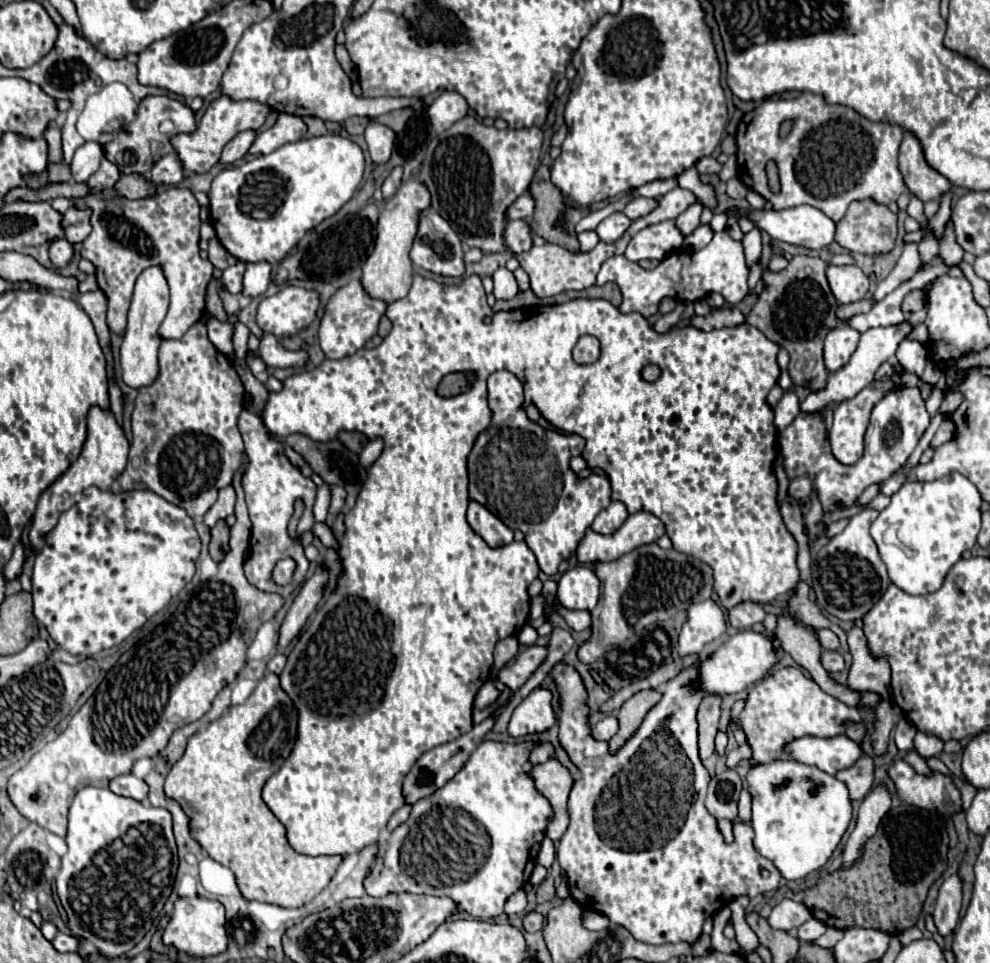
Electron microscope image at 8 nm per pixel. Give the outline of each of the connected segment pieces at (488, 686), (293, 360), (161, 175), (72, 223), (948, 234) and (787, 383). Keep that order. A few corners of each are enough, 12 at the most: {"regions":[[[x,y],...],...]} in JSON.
{"regions":[[[489,681],[479,689],[475,707],[483,709],[499,697],[495,683]],[[271,333],[259,351],[269,367],[303,369],[307,351],[289,351]],[[177,153],[159,159],[149,179],[155,185],[179,185],[185,179]],[[75,207],[63,215],[65,239],[75,245],[91,233],[89,211]],[[951,221],[939,237],[939,255],[947,265],[959,265],[957,245]],[[783,351],[779,355],[781,377],[779,385],[789,391],[793,387],[793,381],[787,373],[787,359],[783,359]]]}

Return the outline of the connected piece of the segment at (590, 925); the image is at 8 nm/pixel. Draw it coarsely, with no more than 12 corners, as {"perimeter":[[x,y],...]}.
{"perimeter":[[587,911],[585,923],[591,931],[609,927],[609,919],[601,913]]}

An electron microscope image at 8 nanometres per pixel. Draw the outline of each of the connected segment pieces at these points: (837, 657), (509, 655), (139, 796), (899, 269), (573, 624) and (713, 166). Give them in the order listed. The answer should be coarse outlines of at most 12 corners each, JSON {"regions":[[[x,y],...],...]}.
{"regions":[[[825,651],[821,665],[827,673],[845,669],[843,657],[837,651]],[[515,635],[501,639],[495,645],[495,665],[491,679],[497,671],[515,659],[519,643]],[[133,773],[119,775],[109,789],[117,795],[143,801],[149,785]],[[915,243],[905,245],[893,271],[877,285],[879,303],[921,267]],[[557,600],[552,607],[557,607],[557,613],[565,619],[565,623],[583,631],[591,625],[591,613],[571,611],[561,607]],[[712,156],[703,157],[695,167],[699,173],[719,173],[721,165]]]}

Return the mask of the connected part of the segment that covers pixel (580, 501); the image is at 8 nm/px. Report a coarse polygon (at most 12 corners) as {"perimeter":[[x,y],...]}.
{"perimeter":[[513,373],[467,457],[469,497],[523,531],[555,575],[609,479],[577,479],[585,439],[543,429]]}

